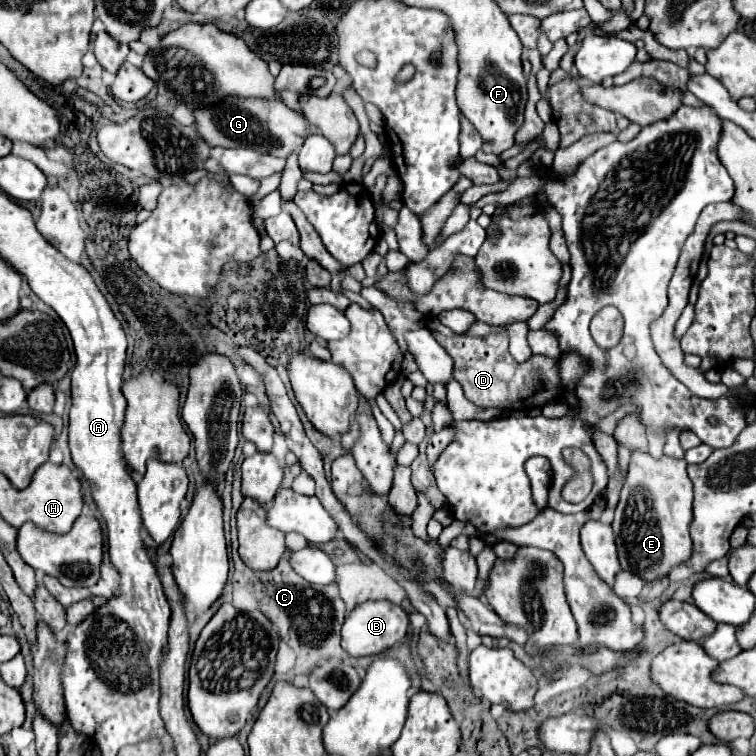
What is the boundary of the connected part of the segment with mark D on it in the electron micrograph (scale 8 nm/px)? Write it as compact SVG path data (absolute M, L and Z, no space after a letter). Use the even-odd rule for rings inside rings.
M438 332L432 333L437 342L447 350L447 354L453 358L453 376L463 386L465 398L481 408L533 408L553 402L561 392L557 362L545 356L531 356L523 364L515 362L507 352L507 336L503 334L479 338L467 334L444 336Z

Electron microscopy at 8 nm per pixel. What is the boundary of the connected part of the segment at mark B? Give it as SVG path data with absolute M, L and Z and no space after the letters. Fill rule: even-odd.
M367 600L359 606L355 606L343 624L341 630L341 646L351 654L351 656L373 656L389 650L395 642L403 640L409 628L407 614L401 606L389 602L389 600Z

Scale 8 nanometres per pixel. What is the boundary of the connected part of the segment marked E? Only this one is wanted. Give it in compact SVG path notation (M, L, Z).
M633 452L627 482L621 490L613 520L621 568L643 578L645 582L655 582L669 576L675 566L687 564L693 552L693 540L689 536L693 520L691 502L693 492L685 460L669 456L655 460L649 454Z

